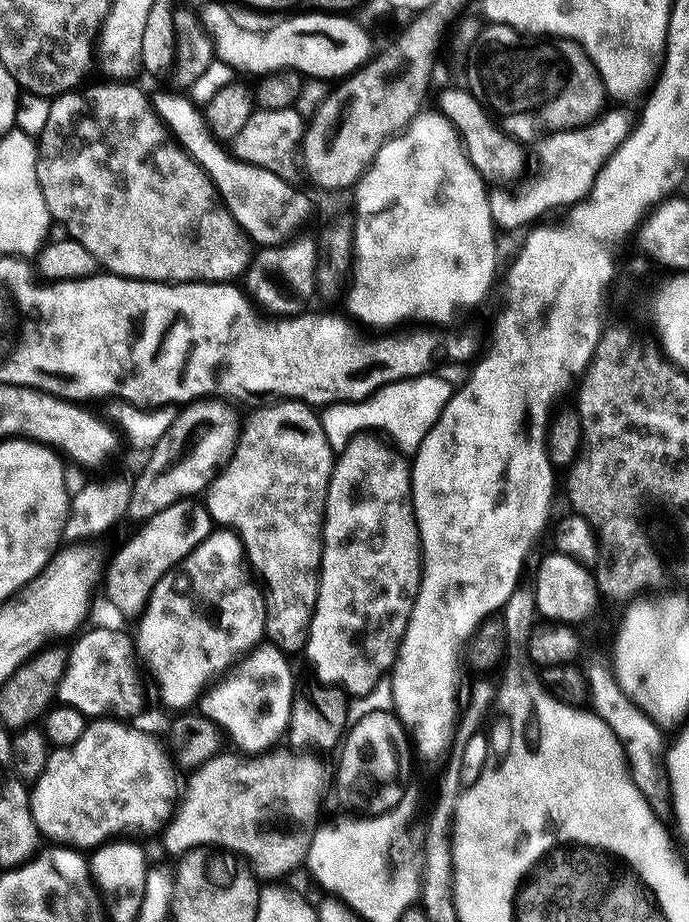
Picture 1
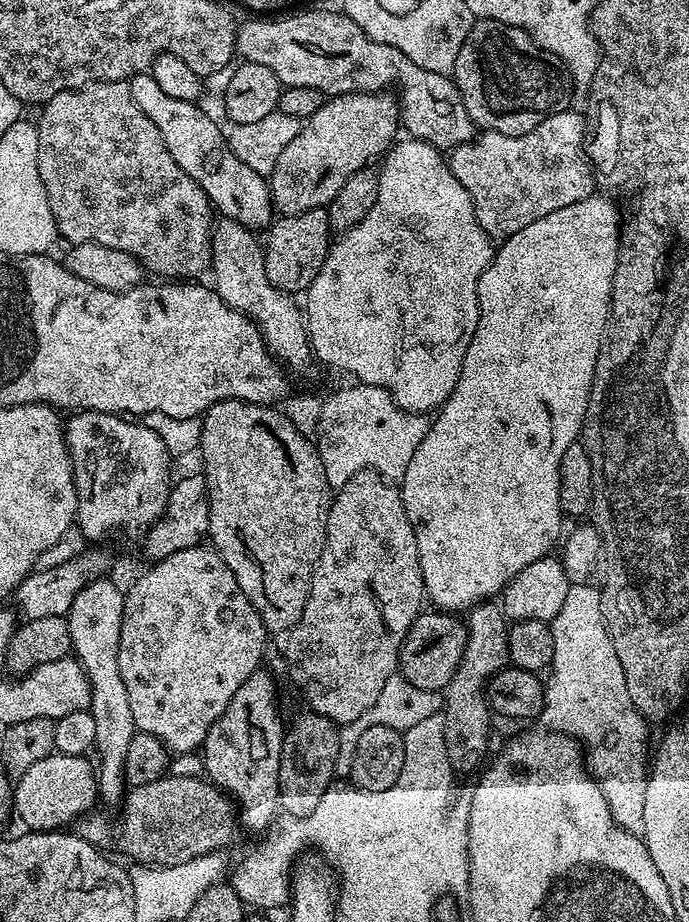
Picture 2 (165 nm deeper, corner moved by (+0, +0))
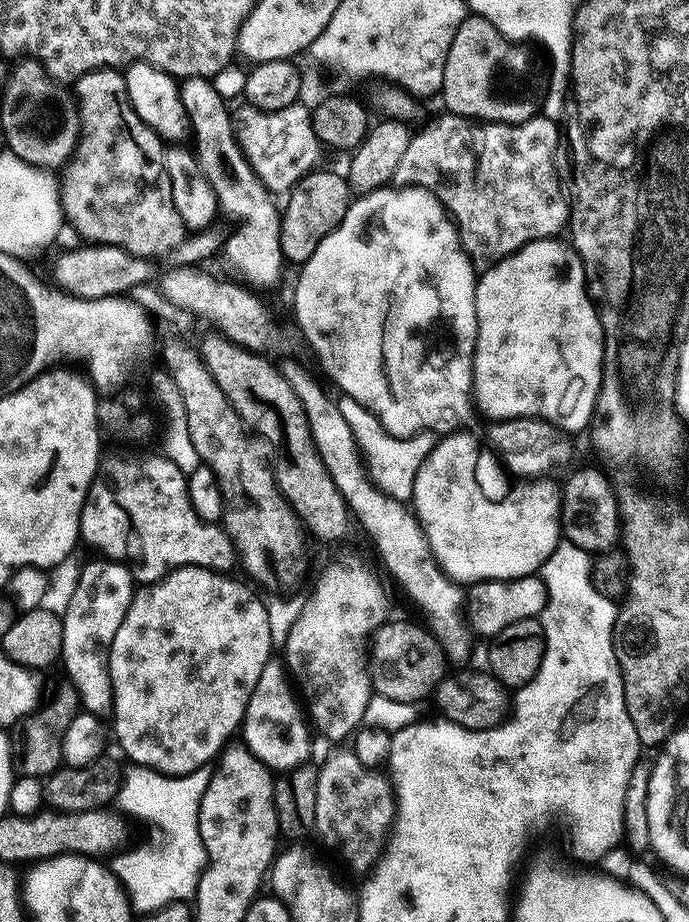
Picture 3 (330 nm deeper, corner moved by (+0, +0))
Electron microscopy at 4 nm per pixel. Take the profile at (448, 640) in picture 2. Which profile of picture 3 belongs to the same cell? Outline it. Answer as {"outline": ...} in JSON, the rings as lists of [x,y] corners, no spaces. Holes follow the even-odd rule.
{"outline":[[[389,619],[376,631],[370,642],[370,671],[372,686],[377,696],[385,696],[394,702],[420,704],[431,697],[446,675],[446,657],[436,635],[429,632],[423,623],[411,624],[408,620]]]}

